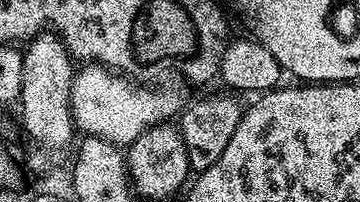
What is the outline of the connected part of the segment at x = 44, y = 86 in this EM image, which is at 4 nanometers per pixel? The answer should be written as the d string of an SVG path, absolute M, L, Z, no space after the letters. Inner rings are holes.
M44 32L32 38L22 55L23 87L17 106L23 109L22 133L31 137L27 142L27 166L35 174L51 174L58 166L66 162L68 165L69 155L77 142L77 127L71 115L73 59L67 45L54 32Z

